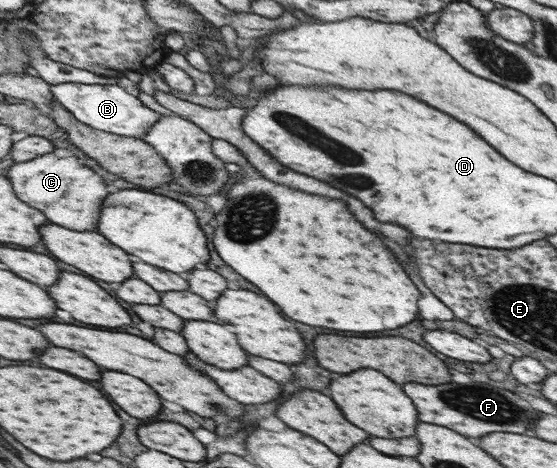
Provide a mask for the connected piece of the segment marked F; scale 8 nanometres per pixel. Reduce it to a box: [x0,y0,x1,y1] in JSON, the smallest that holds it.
[403,382,539,437]

